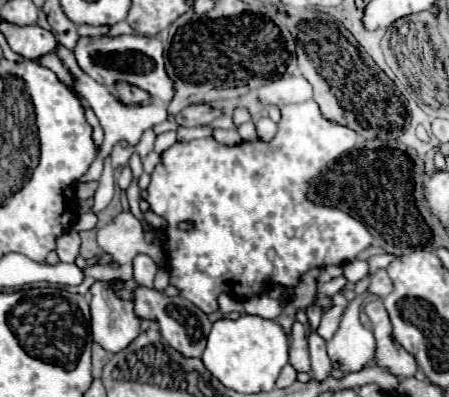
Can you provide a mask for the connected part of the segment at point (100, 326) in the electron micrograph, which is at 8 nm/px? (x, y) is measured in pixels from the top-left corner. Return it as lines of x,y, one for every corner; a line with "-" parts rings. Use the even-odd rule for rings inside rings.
95,281
89,289
91,295
91,333
93,339
109,353
121,351
127,347
141,329
141,317
135,315
135,305
131,299
123,299
117,295
113,287
119,287
121,281

